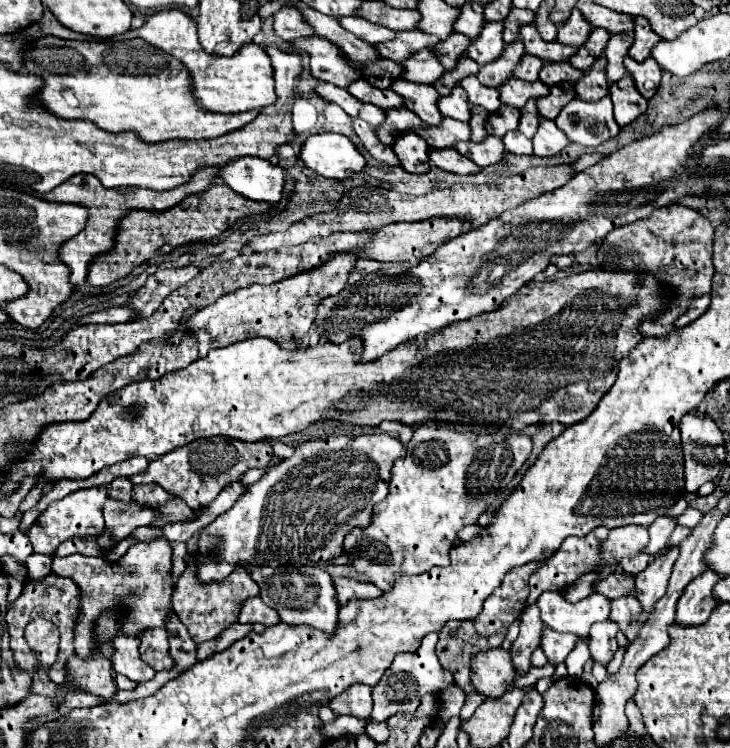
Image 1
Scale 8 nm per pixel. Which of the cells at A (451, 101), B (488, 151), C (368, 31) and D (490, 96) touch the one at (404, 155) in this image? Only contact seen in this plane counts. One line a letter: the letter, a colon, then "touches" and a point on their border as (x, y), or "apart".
A: apart
B: apart
C: apart
D: apart

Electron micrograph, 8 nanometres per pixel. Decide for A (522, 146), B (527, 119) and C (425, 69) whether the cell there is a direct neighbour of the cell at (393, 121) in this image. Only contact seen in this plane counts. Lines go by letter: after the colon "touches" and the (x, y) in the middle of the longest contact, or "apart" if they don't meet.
A: apart
B: apart
C: apart

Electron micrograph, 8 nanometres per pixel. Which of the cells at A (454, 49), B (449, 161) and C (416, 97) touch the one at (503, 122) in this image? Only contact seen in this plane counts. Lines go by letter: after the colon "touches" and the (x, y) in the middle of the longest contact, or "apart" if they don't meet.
A: apart
B: apart
C: apart

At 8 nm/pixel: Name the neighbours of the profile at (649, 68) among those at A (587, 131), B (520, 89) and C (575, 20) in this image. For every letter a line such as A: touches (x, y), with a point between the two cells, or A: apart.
A: apart
B: apart
C: apart

